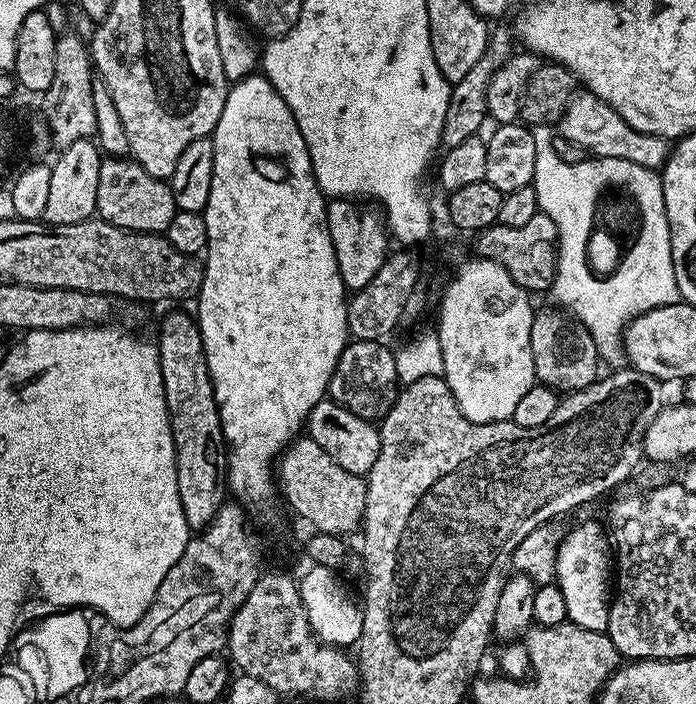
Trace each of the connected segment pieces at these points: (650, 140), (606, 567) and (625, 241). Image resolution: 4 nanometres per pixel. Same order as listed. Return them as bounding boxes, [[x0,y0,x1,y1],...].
[[558,90,670,170],[554,520,610,633],[584,184,644,280]]

